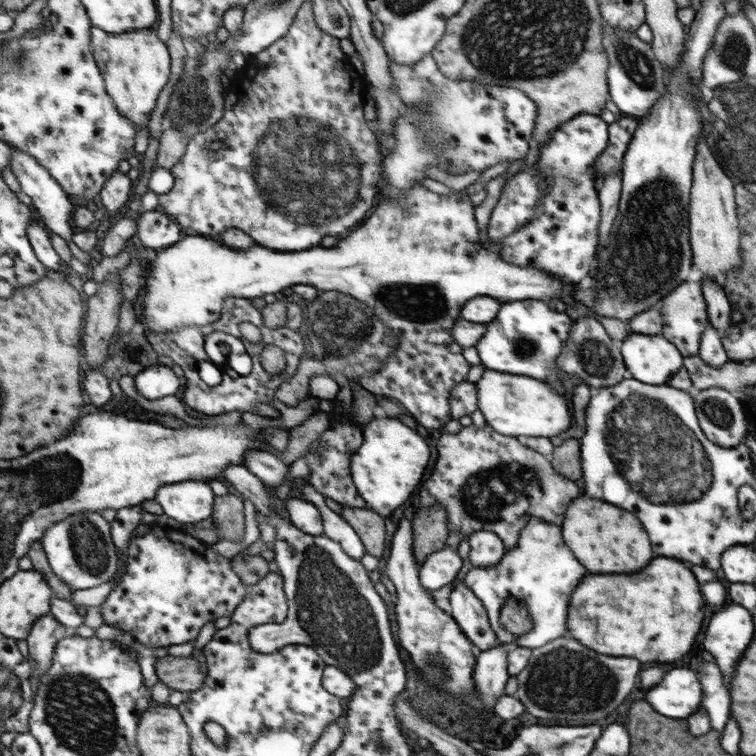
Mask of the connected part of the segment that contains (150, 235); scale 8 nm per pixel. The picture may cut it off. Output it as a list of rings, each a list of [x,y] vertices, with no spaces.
[[[141,212],[138,236],[144,246],[155,250],[170,248],[187,233],[168,212]]]

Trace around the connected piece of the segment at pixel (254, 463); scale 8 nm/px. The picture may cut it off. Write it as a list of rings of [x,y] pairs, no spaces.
[[[250,450],[246,452],[245,464],[244,466],[253,472],[260,480],[271,490],[278,484],[284,484],[289,479],[286,479],[286,474],[288,474],[289,466],[284,463],[284,460],[280,459],[277,455],[269,453],[268,451],[262,450]]]

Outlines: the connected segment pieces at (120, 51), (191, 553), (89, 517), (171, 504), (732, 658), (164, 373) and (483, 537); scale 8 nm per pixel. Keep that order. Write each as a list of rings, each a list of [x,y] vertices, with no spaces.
[[[93,28],[93,50],[105,74],[107,89],[114,98],[118,109],[137,123],[137,129],[144,125],[148,131],[148,122],[158,98],[170,82],[169,43],[158,36],[157,28],[142,28],[126,33],[107,33],[104,29]]]
[[[154,526],[144,536],[134,538],[131,541],[131,548],[129,549],[129,564],[126,570],[127,572],[123,575],[122,581],[109,595],[108,600],[102,605],[104,624],[130,632],[136,641],[148,652],[156,648],[165,648],[172,646],[172,644],[184,644],[184,642],[188,642],[188,640],[194,640],[194,638],[198,636],[200,628],[202,628],[206,622],[210,622],[210,620],[216,621],[220,617],[231,617],[233,613],[237,611],[237,608],[243,603],[246,592],[248,592],[248,587],[242,583],[242,580],[236,576],[234,570],[232,570],[228,558],[220,556],[216,550],[210,550],[208,544],[200,542],[199,539],[188,535],[188,533],[164,526]]]
[[[84,511],[56,523],[42,541],[58,577],[76,590],[96,588],[114,580],[118,573],[118,550],[112,538],[112,524],[100,511]]]
[[[186,480],[166,485],[157,502],[165,513],[181,523],[198,523],[212,516],[215,494],[208,480]]]
[[[728,604],[710,618],[710,626],[706,628],[702,644],[714,654],[726,682],[732,678],[732,666],[750,644],[752,632],[752,614],[738,604]]]
[[[156,364],[134,377],[137,391],[148,400],[160,400],[166,396],[179,395],[180,381],[172,368]]]
[[[478,531],[466,538],[470,542],[470,566],[472,569],[494,567],[505,557],[505,544],[495,532]]]

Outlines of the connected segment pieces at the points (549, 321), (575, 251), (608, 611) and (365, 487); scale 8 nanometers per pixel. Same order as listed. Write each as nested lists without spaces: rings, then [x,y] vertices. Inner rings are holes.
[[[538,300],[502,304],[496,318],[488,323],[489,330],[475,347],[485,369],[534,377],[564,394],[566,373],[557,364],[557,359],[569,341],[573,323],[574,320],[566,312],[550,310],[544,302]]]
[[[582,114],[561,127],[553,135],[554,140],[539,146],[540,155],[535,164],[538,171],[546,175],[546,186],[543,200],[537,207],[537,218],[505,238],[498,253],[510,264],[542,268],[566,282],[580,282],[591,274],[590,264],[601,238],[598,227],[602,208],[592,167],[607,147],[609,125],[601,116]]]
[[[658,558],[646,572],[638,574],[590,574],[582,580],[582,588],[574,592],[574,608],[570,608],[570,634],[574,640],[606,652],[606,656],[630,656],[642,662],[672,662],[682,658],[694,644],[704,618],[704,598],[694,574],[678,560]]]
[[[394,417],[373,418],[366,424],[366,444],[358,448],[352,460],[352,478],[368,508],[388,518],[422,482],[420,476],[430,460],[430,448],[426,440],[412,428]]]

